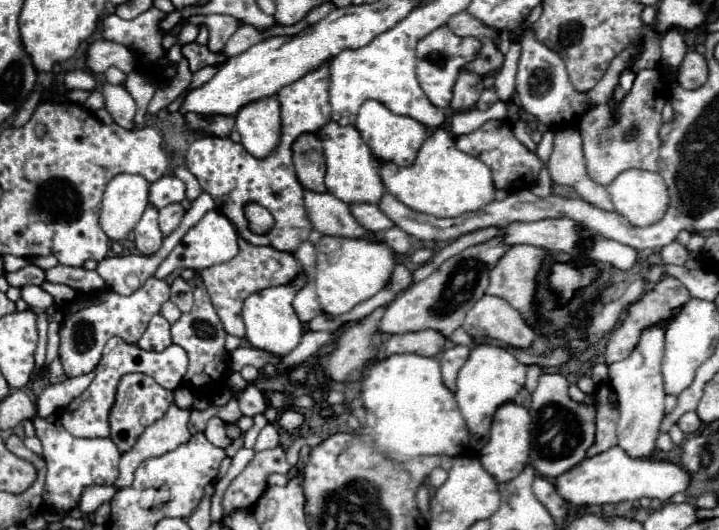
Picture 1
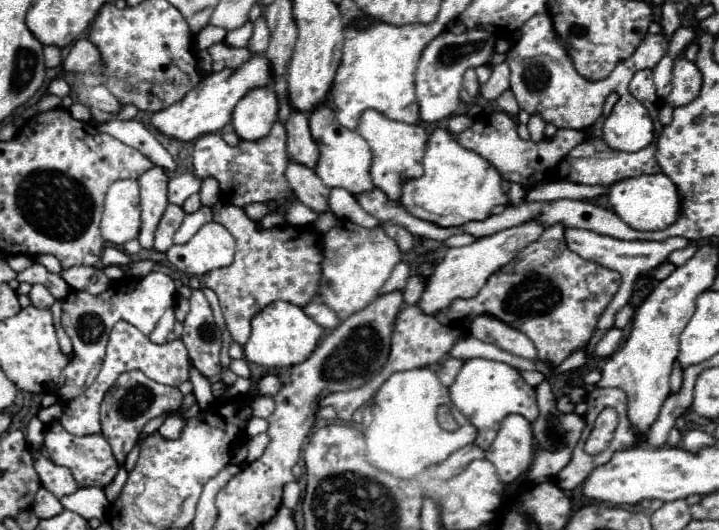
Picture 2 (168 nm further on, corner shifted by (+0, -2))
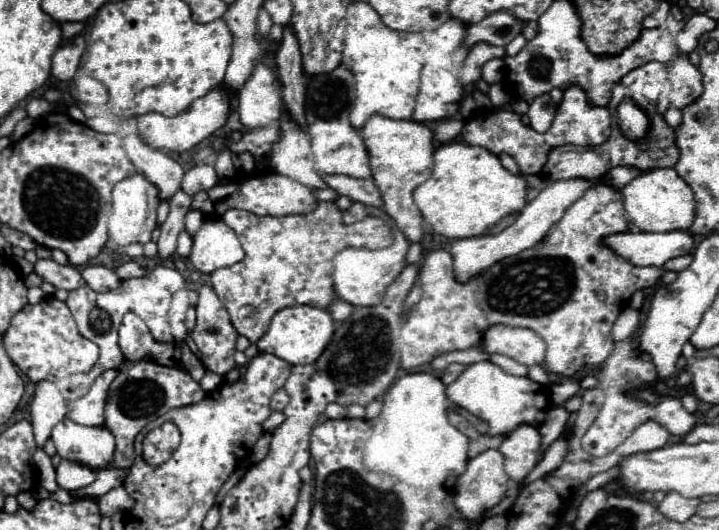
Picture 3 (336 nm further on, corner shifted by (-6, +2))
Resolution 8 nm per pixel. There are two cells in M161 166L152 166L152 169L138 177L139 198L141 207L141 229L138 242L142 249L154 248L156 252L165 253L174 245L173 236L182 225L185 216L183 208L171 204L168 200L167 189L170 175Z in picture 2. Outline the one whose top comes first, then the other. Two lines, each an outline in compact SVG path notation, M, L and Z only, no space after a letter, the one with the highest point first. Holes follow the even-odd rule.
M161 166L152 169L138 177L139 198L141 207L141 229L138 242L142 249L154 246L155 232L168 204L167 189L170 175Z
M168 204L155 232L154 250L165 253L174 245L173 236L182 225L185 216L183 208L177 204Z

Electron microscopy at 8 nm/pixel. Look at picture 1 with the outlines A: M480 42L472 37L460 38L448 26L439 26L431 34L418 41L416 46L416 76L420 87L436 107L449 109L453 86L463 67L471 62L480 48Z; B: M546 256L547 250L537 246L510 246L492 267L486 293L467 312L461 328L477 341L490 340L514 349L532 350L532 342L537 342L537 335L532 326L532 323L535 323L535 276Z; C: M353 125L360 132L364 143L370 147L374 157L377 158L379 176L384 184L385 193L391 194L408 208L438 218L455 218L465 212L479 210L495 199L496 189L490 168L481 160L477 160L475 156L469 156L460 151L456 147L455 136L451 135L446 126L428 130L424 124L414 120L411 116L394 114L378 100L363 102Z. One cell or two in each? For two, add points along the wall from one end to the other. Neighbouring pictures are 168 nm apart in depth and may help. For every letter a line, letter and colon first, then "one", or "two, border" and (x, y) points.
A: one
B: two, border (486, 293), (498, 295), (505, 299), (531, 325)
C: two, border (430, 130), (409, 165), (401, 166), (389, 160), (378, 161)

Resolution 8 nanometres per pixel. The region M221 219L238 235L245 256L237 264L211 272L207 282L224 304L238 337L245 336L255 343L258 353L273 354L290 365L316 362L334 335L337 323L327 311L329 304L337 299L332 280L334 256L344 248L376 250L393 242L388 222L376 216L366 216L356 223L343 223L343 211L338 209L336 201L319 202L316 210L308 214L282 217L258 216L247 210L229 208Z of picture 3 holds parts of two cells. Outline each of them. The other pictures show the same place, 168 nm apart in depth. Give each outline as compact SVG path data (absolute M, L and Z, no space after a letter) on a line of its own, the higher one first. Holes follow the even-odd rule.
M319 202L316 210L308 214L291 216L258 216L247 210L229 208L221 217L229 228L238 235L244 249L244 259L232 266L225 266L207 276L207 282L212 285L216 295L224 304L232 324L239 336L245 336L251 343L256 343L268 330L274 314L287 306L307 305L327 309L329 304L337 299L334 292L332 271L333 258L344 250L354 247L376 250L386 248L393 242L393 233L388 222L376 216L366 216L356 223L343 223L343 211L335 202Z
M297 305L281 308L274 314L268 330L255 343L258 353L270 353L290 365L311 364L318 360L334 335L336 321L327 309Z

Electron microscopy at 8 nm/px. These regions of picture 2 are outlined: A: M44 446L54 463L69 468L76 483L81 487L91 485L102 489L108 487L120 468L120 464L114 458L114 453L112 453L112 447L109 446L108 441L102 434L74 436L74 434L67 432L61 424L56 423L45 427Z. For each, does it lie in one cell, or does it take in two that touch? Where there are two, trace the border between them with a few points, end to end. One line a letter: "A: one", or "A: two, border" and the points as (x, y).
A: one

